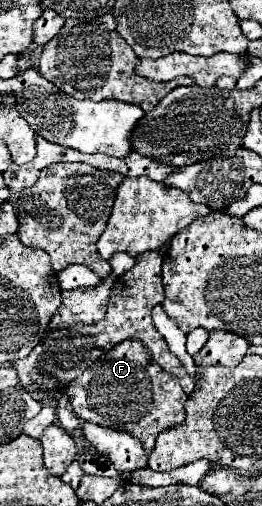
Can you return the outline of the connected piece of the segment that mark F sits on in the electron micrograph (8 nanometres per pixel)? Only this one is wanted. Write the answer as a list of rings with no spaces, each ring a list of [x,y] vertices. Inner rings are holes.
[[[126,339],[112,347],[64,391],[70,397],[70,405],[76,417],[100,427],[130,433],[142,441],[146,455],[152,453],[156,437],[162,431],[182,425],[186,419],[184,403],[188,395],[182,391],[176,377],[160,369],[152,361],[148,349],[136,339]]]

